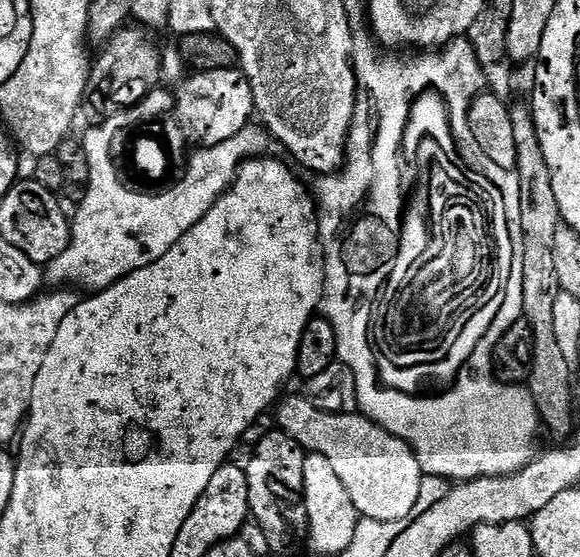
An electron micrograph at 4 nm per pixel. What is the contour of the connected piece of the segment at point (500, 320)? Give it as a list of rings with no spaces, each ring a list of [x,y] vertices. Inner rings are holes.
[[[463,36],[463,37],[461,37],[461,38],[455,38],[455,39],[454,39],[454,41],[453,41],[453,42],[451,42],[451,43],[449,43],[449,44],[447,44],[447,45],[445,45],[445,46],[443,46],[443,47],[441,47],[441,49],[439,49],[439,50],[438,50],[438,51],[437,51],[437,52],[418,52],[418,53],[415,53],[415,54],[418,54],[418,55],[416,55],[416,56],[415,56],[415,58],[396,58],[396,56],[386,56],[386,68],[384,68],[384,70],[382,70],[382,72],[386,72],[386,78],[384,78],[384,80],[378,80],[378,65],[380,65],[380,60],[381,60],[381,59],[382,59],[382,57],[383,57],[383,55],[382,55],[382,54],[381,54],[381,53],[378,53],[378,52],[372,52],[372,51],[370,51],[370,50],[366,50],[366,51],[364,51],[364,52],[363,52],[363,54],[362,54],[362,57],[361,57],[361,54],[360,54],[360,62],[361,62],[361,64],[358,64],[358,65],[355,65],[355,67],[354,67],[354,75],[355,75],[355,76],[357,76],[357,77],[358,77],[358,101],[357,101],[357,102],[358,102],[358,103],[360,103],[360,112],[364,112],[364,114],[374,114],[374,108],[376,108],[376,104],[380,104],[380,100],[376,100],[376,86],[378,86],[378,82],[380,82],[380,86],[384,86],[384,88],[380,88],[380,90],[384,90],[384,92],[380,92],[380,96],[384,96],[384,100],[388,100],[388,101],[389,101],[389,102],[390,102],[390,94],[394,94],[394,90],[390,90],[390,82],[394,82],[394,78],[398,78],[398,82],[402,82],[402,86],[406,86],[406,108],[407,108],[407,110],[406,110],[406,118],[404,118],[404,119],[403,119],[403,121],[404,121],[404,138],[403,138],[403,139],[402,139],[402,141],[401,141],[401,142],[394,142],[394,158],[390,158],[390,154],[386,154],[386,149],[385,149],[385,148],[384,148],[384,147],[383,147],[383,146],[382,146],[382,128],[380,128],[380,130],[378,130],[378,132],[376,132],[376,124],[358,124],[358,126],[356,126],[356,130],[350,130],[350,131],[349,131],[349,132],[348,132],[348,136],[347,136],[347,137],[346,137],[346,138],[354,138],[354,146],[352,146],[352,148],[356,148],[356,150],[364,150],[364,148],[366,148],[366,146],[368,146],[368,138],[370,138],[370,136],[372,136],[372,144],[370,144],[370,160],[372,160],[372,162],[370,162],[370,164],[368,164],[368,160],[366,160],[366,156],[364,156],[364,154],[362,154],[362,158],[360,158],[360,160],[356,160],[356,162],[358,162],[358,164],[354,164],[354,166],[345,166],[345,165],[343,165],[343,167],[342,167],[342,169],[341,169],[341,170],[339,170],[339,171],[337,171],[337,172],[335,172],[335,173],[333,173],[333,174],[323,174],[323,175],[321,175],[321,177],[319,177],[319,178],[318,178],[318,179],[317,179],[317,181],[319,181],[319,182],[318,182],[318,194],[317,194],[317,190],[316,190],[316,221],[317,221],[317,223],[318,223],[318,241],[319,241],[319,243],[320,243],[320,258],[321,258],[321,261],[322,261],[322,262],[323,262],[323,263],[324,263],[324,289],[323,289],[323,292],[322,292],[322,304],[321,304],[321,307],[320,307],[320,310],[321,310],[321,313],[322,313],[322,314],[323,314],[323,315],[324,315],[324,316],[325,316],[325,318],[327,318],[327,320],[329,320],[329,321],[330,321],[330,323],[331,323],[331,324],[332,324],[332,328],[336,328],[336,344],[337,344],[337,345],[338,345],[338,357],[337,357],[337,361],[339,361],[339,362],[341,362],[341,363],[342,363],[342,365],[343,365],[343,366],[345,366],[345,367],[346,367],[346,369],[347,369],[347,370],[350,370],[350,371],[351,371],[351,372],[352,372],[352,376],[353,376],[353,377],[354,377],[354,379],[355,379],[355,380],[356,380],[356,388],[357,388],[357,389],[358,389],[358,406],[359,406],[359,407],[360,407],[360,410],[361,410],[361,413],[363,413],[363,414],[365,414],[365,415],[366,415],[366,417],[368,417],[368,418],[370,418],[370,419],[372,419],[372,421],[374,421],[374,422],[375,422],[375,424],[376,424],[376,425],[378,425],[378,426],[383,426],[383,427],[384,427],[384,428],[385,428],[385,429],[386,429],[386,430],[387,430],[387,431],[388,431],[388,432],[389,432],[389,434],[395,434],[395,435],[396,435],[396,437],[397,437],[397,438],[399,438],[399,439],[400,439],[400,440],[404,440],[404,441],[405,441],[405,442],[407,442],[407,444],[409,444],[409,445],[410,445],[410,447],[412,447],[412,448],[413,448],[413,450],[414,450],[414,455],[415,455],[415,456],[416,456],[416,460],[417,460],[417,461],[418,461],[418,463],[419,463],[419,464],[420,464],[420,468],[421,468],[421,469],[422,469],[422,472],[423,472],[423,475],[425,475],[425,477],[423,477],[423,480],[422,480],[422,483],[421,483],[421,484],[420,484],[420,496],[419,496],[419,497],[418,497],[418,510],[419,510],[419,511],[424,511],[424,510],[427,510],[427,509],[428,509],[428,508],[432,508],[432,504],[440,504],[440,500],[444,500],[444,496],[448,496],[448,492],[449,492],[449,491],[450,491],[450,489],[451,489],[451,488],[452,488],[452,486],[451,486],[451,483],[446,483],[446,482],[445,482],[445,480],[444,480],[444,479],[442,479],[442,478],[454,478],[454,479],[453,479],[453,480],[469,480],[469,479],[471,479],[471,478],[501,478],[501,477],[502,477],[502,475],[504,475],[504,474],[514,474],[514,473],[516,473],[516,471],[518,471],[518,470],[522,470],[522,469],[523,469],[523,468],[524,468],[524,467],[526,467],[526,466],[527,466],[527,465],[528,465],[528,464],[529,464],[529,463],[530,463],[530,460],[531,460],[531,458],[533,458],[533,457],[535,457],[535,454],[536,454],[536,449],[535,449],[535,450],[534,450],[534,446],[533,446],[533,442],[534,442],[534,433],[536,433],[536,432],[537,432],[537,430],[538,430],[538,426],[539,426],[539,430],[540,430],[540,415],[539,415],[539,412],[538,412],[538,408],[537,408],[537,406],[535,406],[535,404],[534,404],[534,398],[533,398],[533,396],[531,396],[531,394],[530,394],[530,393],[528,393],[528,392],[527,392],[527,391],[526,391],[526,390],[525,390],[525,389],[522,389],[522,388],[519,388],[519,387],[518,387],[518,386],[517,386],[517,385],[516,385],[516,384],[515,384],[515,383],[504,383],[504,382],[499,382],[499,381],[498,381],[498,380],[497,380],[497,379],[496,379],[496,378],[495,378],[495,377],[494,377],[494,374],[493,374],[493,371],[492,371],[492,370],[491,370],[491,369],[488,369],[488,368],[486,368],[486,371],[484,371],[484,372],[483,372],[483,374],[482,374],[482,368],[481,368],[481,366],[480,366],[480,364],[481,364],[481,362],[482,362],[482,354],[481,354],[481,350],[486,350],[486,352],[492,352],[492,351],[494,351],[494,349],[495,349],[495,348],[496,348],[496,344],[497,344],[497,343],[498,343],[498,341],[499,341],[499,339],[500,339],[500,338],[503,338],[503,337],[504,337],[504,335],[506,335],[506,334],[507,334],[507,333],[509,333],[509,331],[510,331],[510,329],[512,329],[512,327],[513,327],[513,326],[514,326],[514,325],[516,325],[516,324],[518,324],[518,323],[519,323],[519,322],[520,322],[520,319],[521,319],[521,318],[522,318],[522,317],[523,317],[523,313],[522,313],[522,305],[523,305],[523,304],[524,304],[524,270],[523,270],[523,268],[522,268],[522,262],[521,262],[521,253],[522,253],[522,246],[521,246],[521,241],[520,241],[520,240],[519,240],[519,239],[518,239],[518,238],[517,238],[517,235],[516,235],[516,234],[515,234],[515,232],[516,232],[516,231],[517,231],[517,225],[518,225],[518,223],[519,223],[519,222],[520,222],[520,200],[521,200],[521,199],[522,199],[522,197],[521,197],[521,196],[520,196],[520,180],[519,180],[519,174],[518,174],[518,171],[517,171],[517,168],[518,168],[518,162],[512,162],[512,163],[511,163],[511,164],[510,164],[510,166],[500,166],[500,165],[499,165],[499,164],[498,164],[498,162],[496,162],[496,161],[494,161],[494,158],[492,158],[492,157],[490,157],[490,154],[488,154],[488,153],[487,153],[487,151],[486,151],[486,148],[485,148],[485,147],[484,147],[484,146],[482,146],[482,144],[481,144],[481,142],[480,142],[480,141],[478,141],[478,137],[477,137],[477,135],[476,135],[476,134],[474,134],[474,127],[473,127],[473,122],[472,122],[472,121],[471,121],[471,116],[470,116],[470,115],[469,115],[469,114],[468,114],[468,112],[469,112],[469,111],[470,111],[470,110],[462,110],[462,106],[458,106],[458,102],[466,102],[466,98],[454,98],[454,94],[472,94],[472,95],[474,95],[474,97],[476,97],[476,98],[477,98],[477,97],[478,97],[478,95],[479,95],[479,94],[481,94],[481,93],[483,93],[483,90],[484,90],[484,86],[482,86],[482,73],[484,73],[484,67],[483,67],[483,66],[482,66],[482,65],[481,65],[481,63],[479,63],[479,62],[478,62],[478,60],[477,60],[477,56],[475,56],[475,55],[474,55],[474,52],[473,52],[473,46],[472,46],[472,44],[471,44],[471,43],[470,43],[470,41],[469,41],[469,39],[468,39],[468,38],[467,38],[467,37],[466,37],[466,36]],[[364,88],[368,88],[368,90],[374,90],[374,98],[372,98],[372,96],[370,96],[370,98],[366,98],[366,90],[364,90]],[[466,128],[468,128],[468,132],[470,132],[470,136],[472,136],[472,140],[474,140],[474,142],[476,142],[476,146],[470,146],[470,142],[466,142]],[[399,152],[401,152],[401,153],[402,153],[402,154],[404,154],[404,155],[406,155],[406,158],[410,158],[410,160],[412,160],[412,162],[413,162],[413,168],[412,168],[412,169],[411,169],[411,170],[408,170],[408,171],[407,171],[407,172],[405,172],[405,173],[404,173],[404,172],[403,172],[403,171],[402,171],[402,170],[401,170],[401,169],[400,169],[400,168],[399,168],[399,166],[398,166],[398,165],[399,165],[399,164],[400,164],[400,156],[398,156],[398,153],[399,153]],[[399,178],[400,178],[400,179],[401,179],[401,180],[402,180],[402,182],[403,182],[403,186],[404,186],[404,189],[405,189],[405,192],[410,192],[410,196],[406,196],[406,198],[408,198],[408,200],[410,200],[410,204],[408,204],[408,208],[402,208],[402,212],[406,212],[406,216],[408,216],[408,212],[410,212],[410,216],[408,216],[408,218],[412,218],[412,216],[416,216],[416,218],[418,218],[418,220],[408,220],[408,228],[406,228],[406,230],[408,230],[408,232],[406,232],[406,238],[404,238],[404,248],[402,248],[402,266],[398,266],[398,264],[399,264],[399,258],[396,258],[396,266],[392,266],[392,264],[394,264],[394,252],[396,252],[396,250],[398,250],[398,248],[396,248],[396,242],[392,242],[392,244],[384,244],[384,242],[382,242],[382,244],[378,244],[378,248],[382,248],[382,250],[376,250],[376,244],[374,244],[374,230],[368,230],[368,236],[360,236],[360,234],[362,234],[362,230],[360,230],[360,228],[358,228],[358,226],[356,226],[356,230],[352,230],[352,232],[350,232],[350,234],[346,234],[346,230],[344,230],[344,236],[346,236],[346,238],[348,238],[348,240],[334,240],[334,234],[336,234],[336,232],[334,232],[334,220],[326,220],[326,214],[330,214],[330,204],[334,204],[334,200],[362,200],[362,198],[364,198],[364,196],[366,196],[366,192],[368,192],[368,188],[372,188],[372,190],[374,190],[374,196],[380,196],[380,198],[382,198],[382,196],[394,196],[394,190],[393,190],[393,188],[392,188],[392,184],[393,184],[393,183],[394,183],[394,181],[395,181],[395,179],[399,179]],[[418,196],[422,196],[422,198],[420,198],[420,202],[424,202],[424,210],[422,210],[422,212],[418,212],[418,210],[420,210],[420,208],[414,208],[414,206],[420,206],[420,202],[418,202],[418,204],[414,204],[414,200],[416,200],[416,198],[418,198]],[[466,378],[478,378],[478,379],[476,379],[476,380],[475,380],[475,382],[474,382],[474,386],[472,386],[472,384],[471,384],[471,382],[470,382],[470,381],[468,381],[468,380],[466,380]]]

